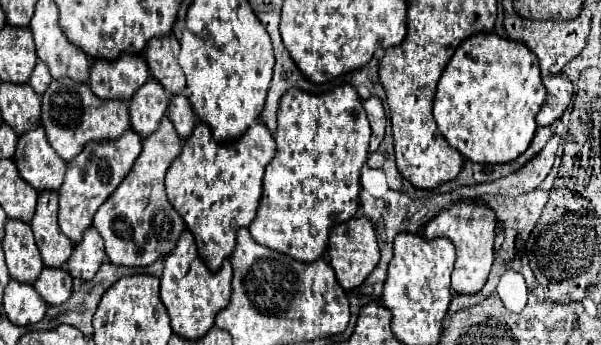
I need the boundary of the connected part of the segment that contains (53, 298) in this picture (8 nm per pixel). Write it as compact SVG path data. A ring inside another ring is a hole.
M44 267L40 277L34 283L34 289L42 295L46 303L64 303L72 293L72 277L66 269L48 269Z

